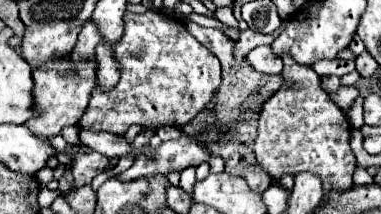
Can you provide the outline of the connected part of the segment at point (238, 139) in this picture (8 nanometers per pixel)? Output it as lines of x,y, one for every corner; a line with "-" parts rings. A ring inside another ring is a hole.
188,21
185,26
199,43
203,43
213,55
219,57
221,67
223,67
223,83
217,89
215,97
211,99
213,103
209,103
193,121
183,125
181,129
187,135
195,135
195,131
207,131
207,139
211,139
211,153
225,159
225,171
229,175
243,175
245,181
249,183
251,191
257,195
263,195
265,189
271,185
271,179
267,179
267,175
263,175
263,171
259,171
259,167
255,167
255,157
251,155
251,139
255,137
255,127
257,127
259,115
255,115
255,119
251,119
251,123
235,123
235,119
239,119
239,107
243,107
243,99
247,99
247,95
251,91
255,91
255,87
259,87
259,83
263,83
263,75
257,73
247,61
241,65
237,65
233,61
235,43
231,39
227,39
223,31
203,27
192,21

